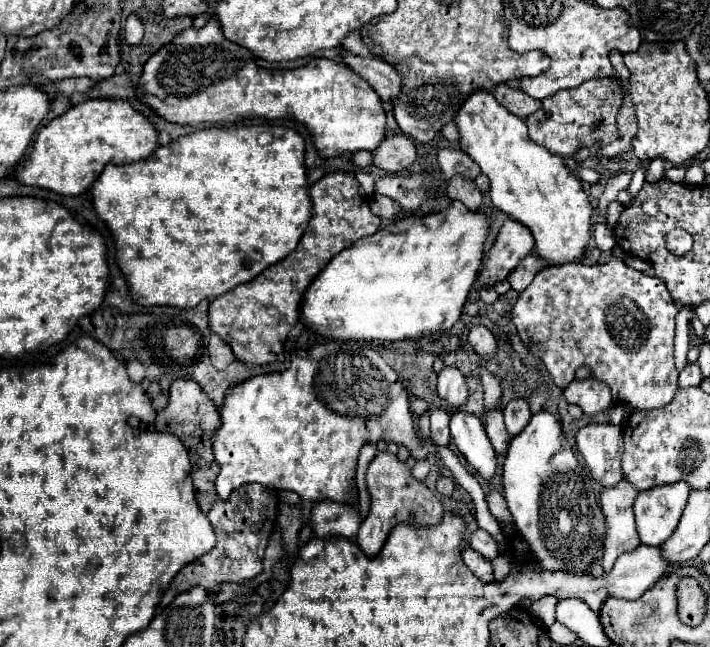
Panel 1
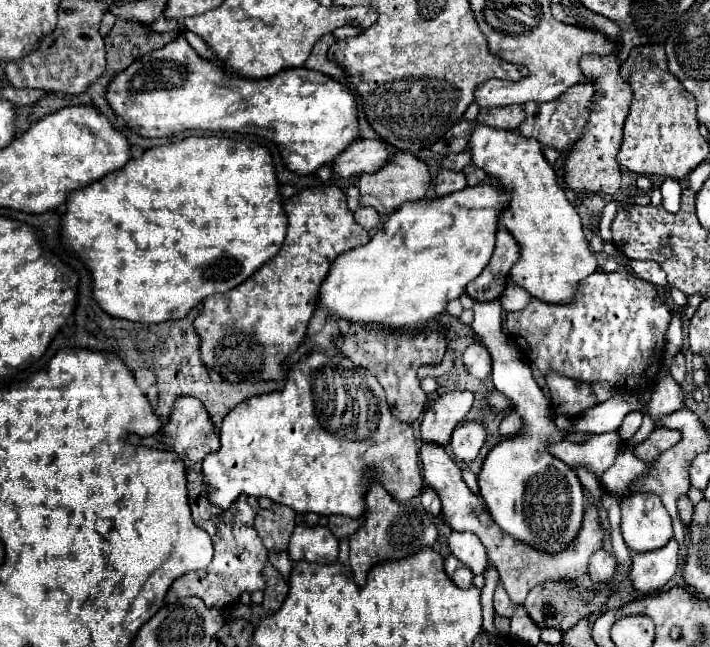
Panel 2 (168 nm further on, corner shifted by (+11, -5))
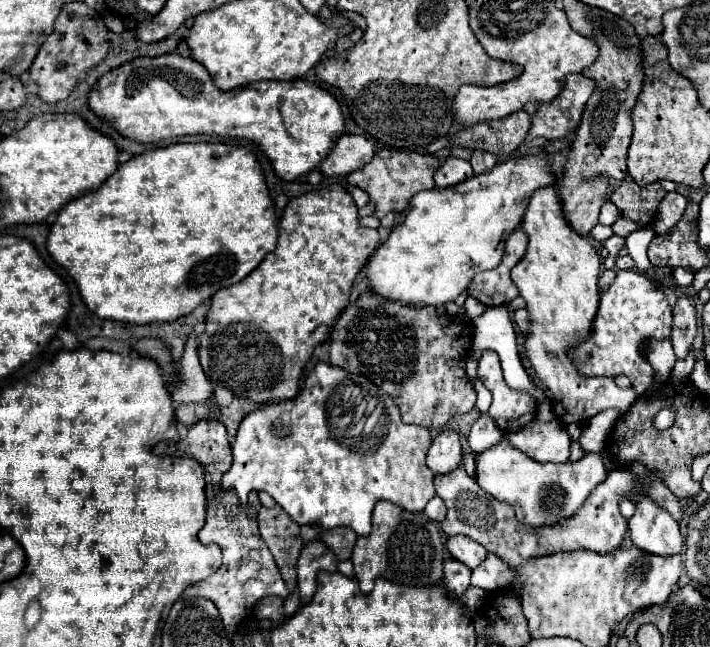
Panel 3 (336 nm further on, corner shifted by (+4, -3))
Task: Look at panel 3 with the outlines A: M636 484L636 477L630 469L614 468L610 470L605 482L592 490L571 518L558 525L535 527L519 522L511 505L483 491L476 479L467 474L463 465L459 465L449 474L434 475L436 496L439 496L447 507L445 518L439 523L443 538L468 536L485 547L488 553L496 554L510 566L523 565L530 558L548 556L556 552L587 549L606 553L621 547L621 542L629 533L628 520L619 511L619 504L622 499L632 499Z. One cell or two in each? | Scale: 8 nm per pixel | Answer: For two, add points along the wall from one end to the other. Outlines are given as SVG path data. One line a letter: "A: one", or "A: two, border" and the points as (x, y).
A: one

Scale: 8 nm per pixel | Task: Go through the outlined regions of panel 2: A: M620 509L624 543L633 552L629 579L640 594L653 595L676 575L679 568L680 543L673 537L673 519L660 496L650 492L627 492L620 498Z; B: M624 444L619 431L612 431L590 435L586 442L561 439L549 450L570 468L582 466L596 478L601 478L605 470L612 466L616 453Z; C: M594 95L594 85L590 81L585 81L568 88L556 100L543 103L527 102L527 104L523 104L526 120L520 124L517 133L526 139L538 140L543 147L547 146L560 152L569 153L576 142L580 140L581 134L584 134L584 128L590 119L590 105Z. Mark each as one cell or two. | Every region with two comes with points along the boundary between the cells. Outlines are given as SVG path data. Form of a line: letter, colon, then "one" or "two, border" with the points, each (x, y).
A: two, border (673, 537), (659, 548), (633, 553)
B: one
C: one

